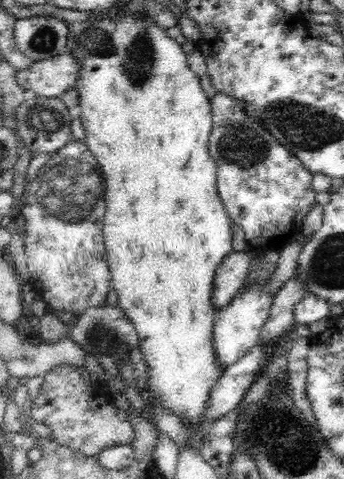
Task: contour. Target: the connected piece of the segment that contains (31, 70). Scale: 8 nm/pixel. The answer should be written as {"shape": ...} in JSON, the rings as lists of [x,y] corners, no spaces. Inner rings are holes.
{"shape":[[[66,50],[62,55],[32,62],[29,68],[17,71],[16,83],[40,98],[58,98],[77,83],[77,77],[77,58]]]}

